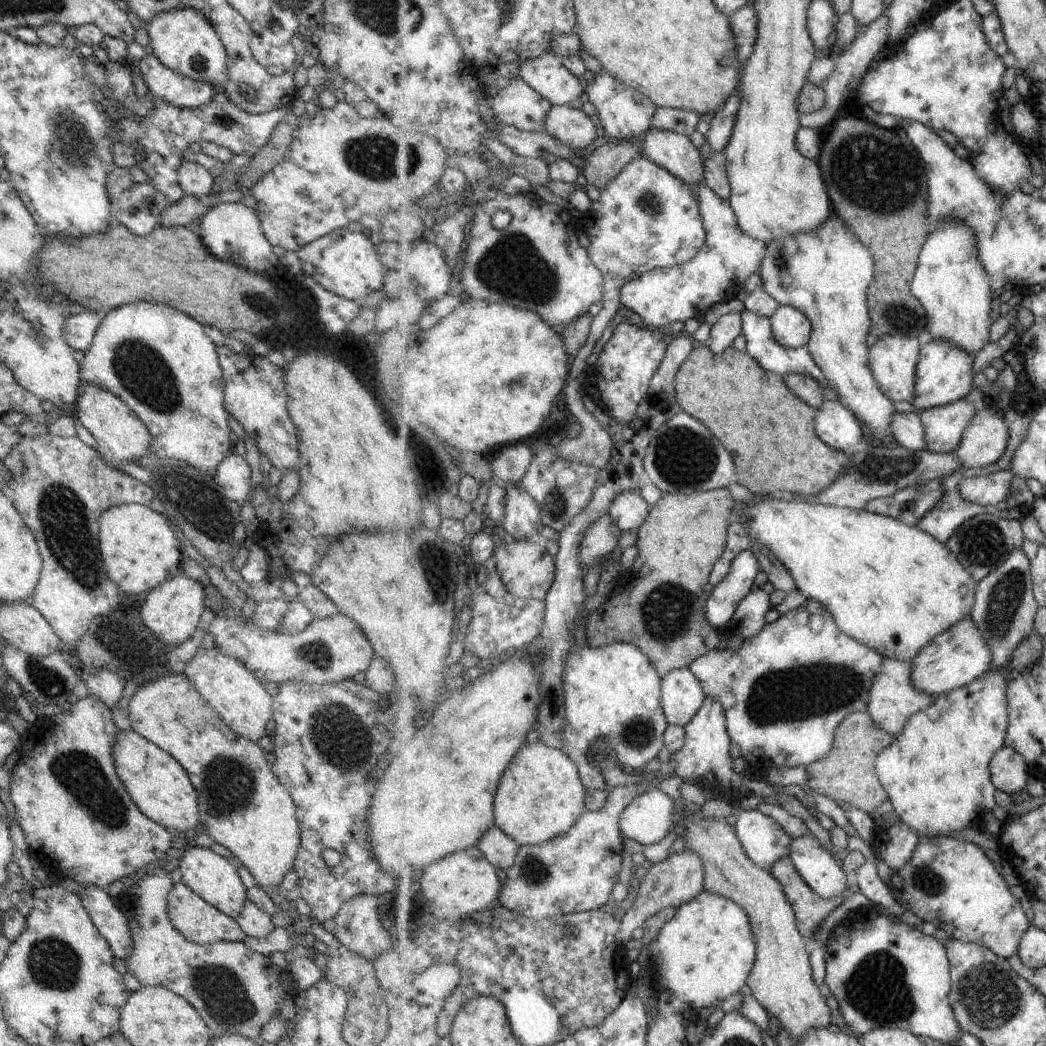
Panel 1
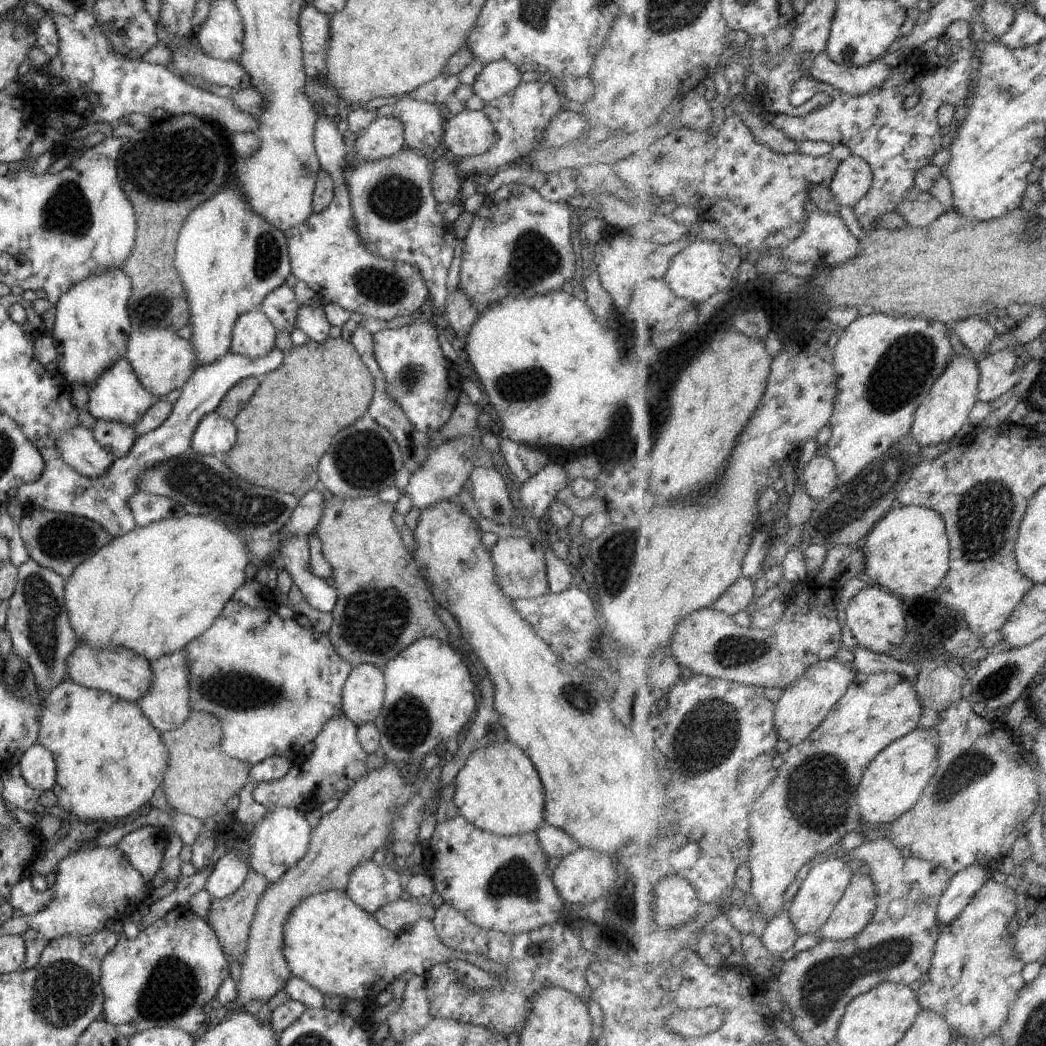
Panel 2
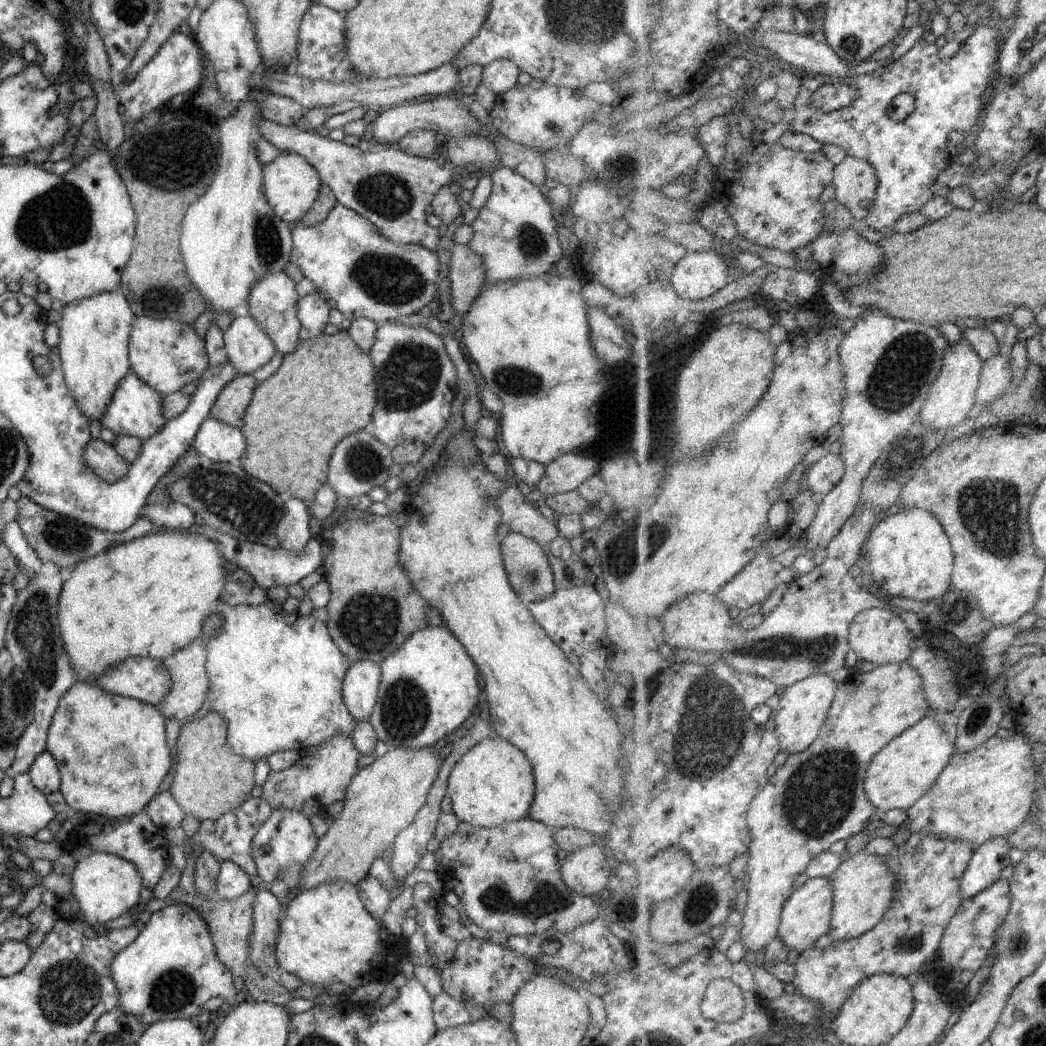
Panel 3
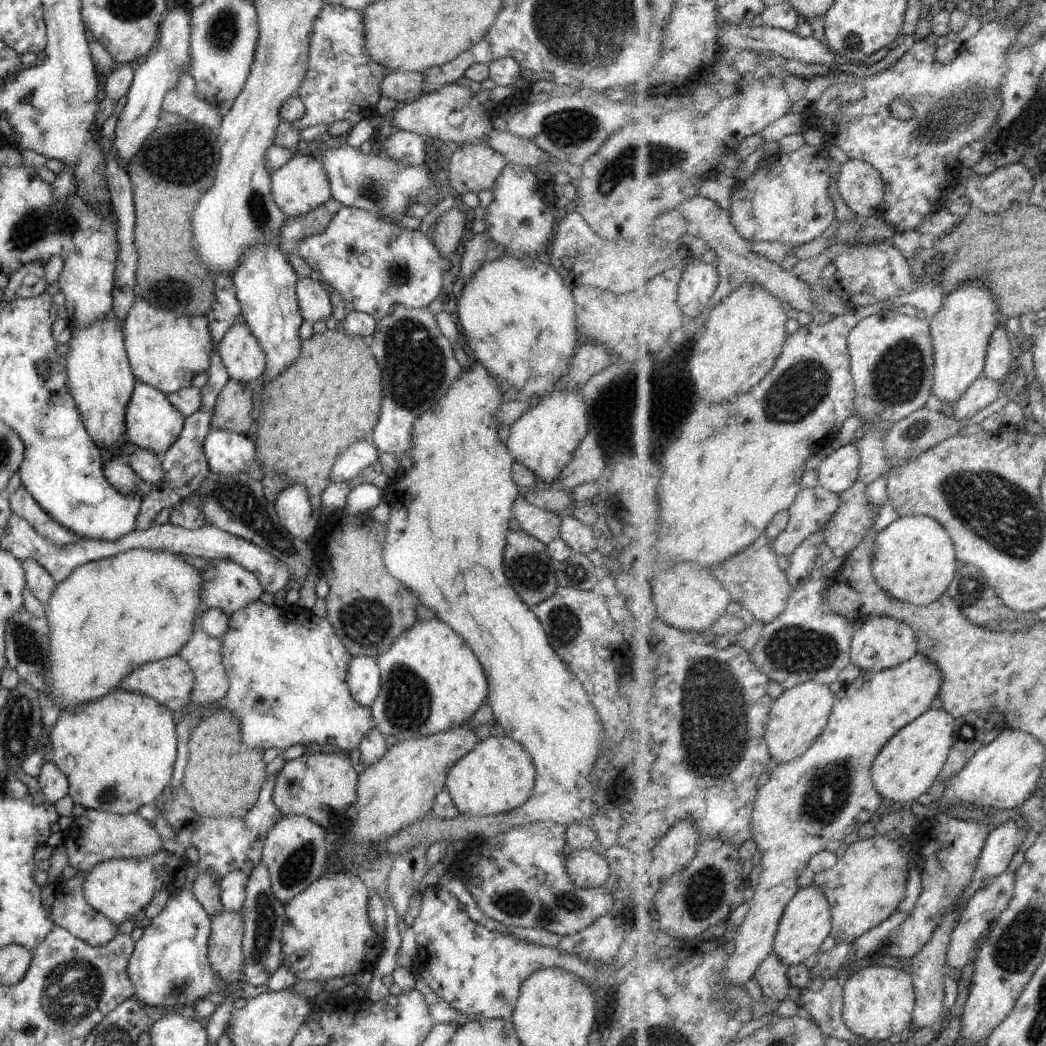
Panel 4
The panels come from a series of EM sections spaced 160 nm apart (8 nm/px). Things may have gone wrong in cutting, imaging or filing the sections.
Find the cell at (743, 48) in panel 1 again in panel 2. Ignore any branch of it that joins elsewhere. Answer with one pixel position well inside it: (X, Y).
(313, 24)

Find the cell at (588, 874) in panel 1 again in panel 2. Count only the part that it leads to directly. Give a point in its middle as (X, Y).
(502, 884)

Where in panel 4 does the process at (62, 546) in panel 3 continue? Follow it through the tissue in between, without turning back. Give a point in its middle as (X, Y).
(21, 503)

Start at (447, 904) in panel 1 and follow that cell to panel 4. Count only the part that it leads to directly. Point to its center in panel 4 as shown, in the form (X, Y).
(586, 869)

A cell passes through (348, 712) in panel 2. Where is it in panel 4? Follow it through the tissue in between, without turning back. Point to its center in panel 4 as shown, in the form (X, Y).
(362, 676)

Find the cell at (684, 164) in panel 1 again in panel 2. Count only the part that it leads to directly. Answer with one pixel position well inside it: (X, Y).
(383, 138)

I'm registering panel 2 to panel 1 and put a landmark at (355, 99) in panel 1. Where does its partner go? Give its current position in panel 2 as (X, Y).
(690, 99)

